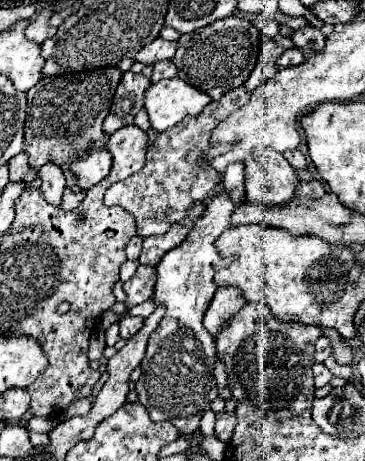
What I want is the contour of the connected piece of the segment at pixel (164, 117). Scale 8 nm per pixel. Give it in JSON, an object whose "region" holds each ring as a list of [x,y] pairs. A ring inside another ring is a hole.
{"region":[[[162,79],[148,87],[144,107],[148,111],[152,129],[162,133],[164,129],[180,123],[186,115],[200,115],[200,111],[212,99],[182,79]]]}

